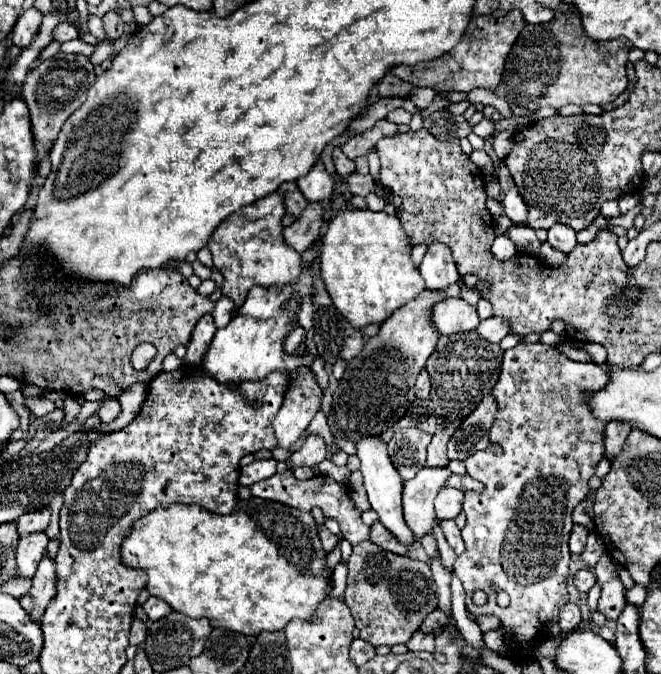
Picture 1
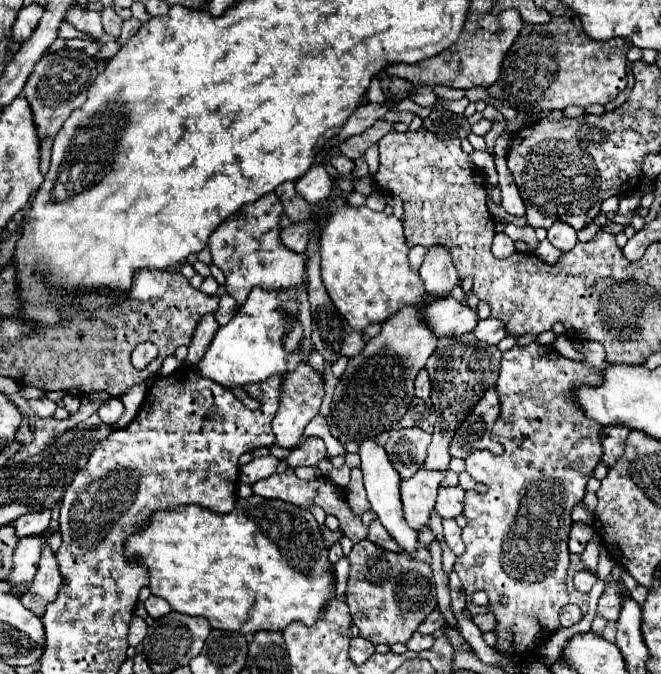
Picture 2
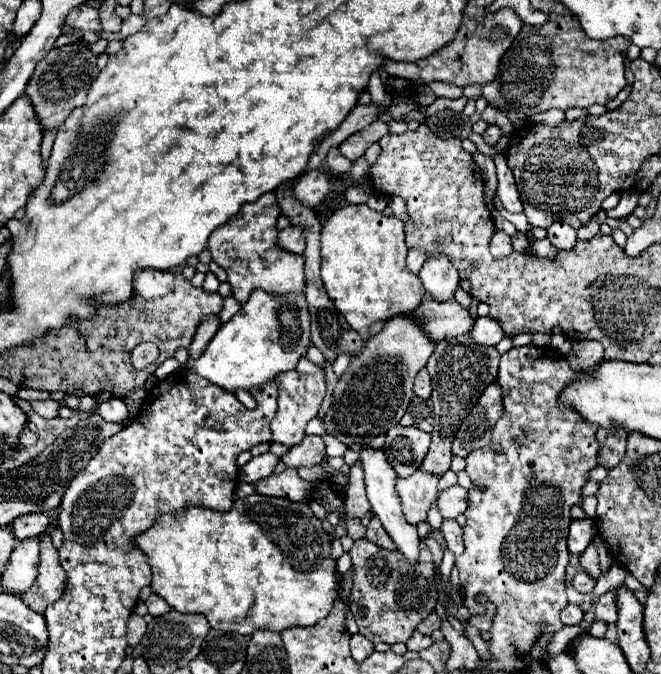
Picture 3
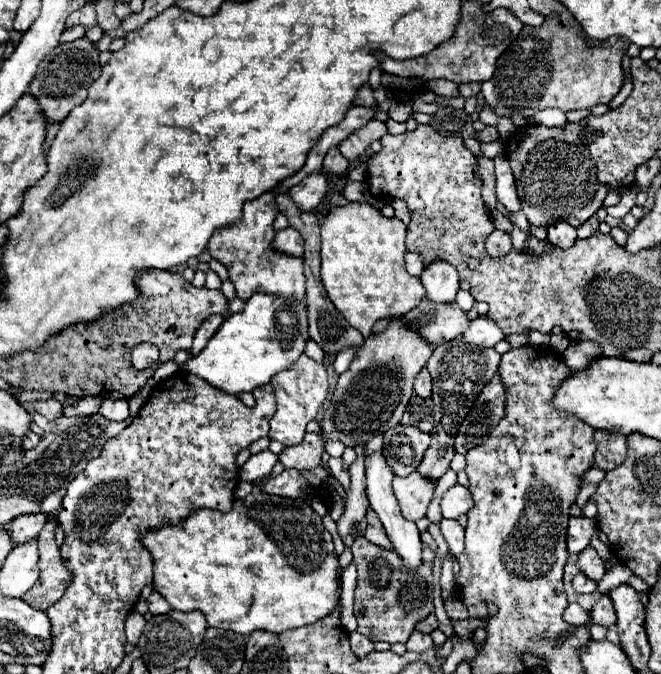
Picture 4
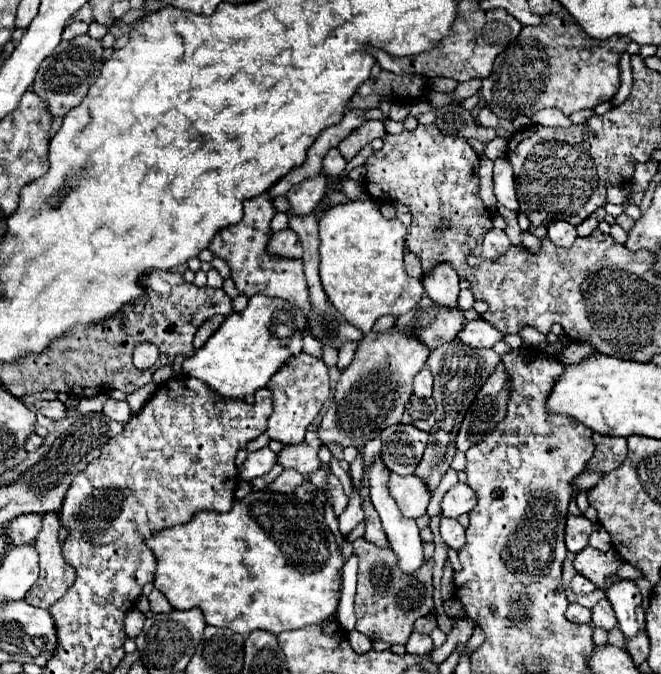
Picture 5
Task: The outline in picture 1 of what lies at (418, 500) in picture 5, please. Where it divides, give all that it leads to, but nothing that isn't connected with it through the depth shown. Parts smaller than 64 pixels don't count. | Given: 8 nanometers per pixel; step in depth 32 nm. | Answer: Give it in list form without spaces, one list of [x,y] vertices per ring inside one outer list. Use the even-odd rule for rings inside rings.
[[[422,468],[412,480],[404,482],[402,490],[404,516],[416,540],[432,532],[434,500],[438,490],[444,488],[448,476],[450,476],[448,468]]]

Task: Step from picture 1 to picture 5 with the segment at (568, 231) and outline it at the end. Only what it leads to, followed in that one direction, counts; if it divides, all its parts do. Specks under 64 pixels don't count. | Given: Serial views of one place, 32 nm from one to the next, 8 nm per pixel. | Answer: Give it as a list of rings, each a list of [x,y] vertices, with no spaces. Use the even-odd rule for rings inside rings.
[[[556,220],[548,226],[548,238],[562,248],[572,246],[572,242],[576,240],[576,228],[572,224],[568,224],[566,220]]]

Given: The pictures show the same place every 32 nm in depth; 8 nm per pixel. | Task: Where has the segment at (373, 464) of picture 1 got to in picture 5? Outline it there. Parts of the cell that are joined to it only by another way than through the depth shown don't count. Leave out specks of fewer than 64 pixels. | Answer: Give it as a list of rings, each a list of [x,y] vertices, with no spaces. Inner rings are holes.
[[[376,458],[374,466],[370,468],[370,500],[374,504],[374,508],[378,510],[380,514],[380,520],[382,520],[382,526],[384,526],[384,532],[386,532],[386,538],[390,542],[390,548],[392,552],[396,554],[398,558],[398,568],[404,572],[404,574],[414,574],[422,564],[424,564],[424,554],[422,554],[422,540],[420,540],[420,530],[416,526],[414,520],[408,520],[402,516],[400,508],[396,506],[394,498],[388,494],[388,470],[384,468],[382,460]]]

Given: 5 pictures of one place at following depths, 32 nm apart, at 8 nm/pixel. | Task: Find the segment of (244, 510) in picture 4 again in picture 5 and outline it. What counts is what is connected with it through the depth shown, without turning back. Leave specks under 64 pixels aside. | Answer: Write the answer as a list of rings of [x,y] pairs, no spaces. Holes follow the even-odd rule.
[[[252,490],[242,500],[234,500],[232,510],[224,514],[200,512],[190,522],[152,536],[148,546],[158,560],[154,586],[176,610],[200,608],[210,626],[230,628],[244,636],[254,630],[280,634],[284,630],[320,624],[338,610],[344,566],[342,550],[324,524],[324,514],[314,504],[300,502],[294,494]]]

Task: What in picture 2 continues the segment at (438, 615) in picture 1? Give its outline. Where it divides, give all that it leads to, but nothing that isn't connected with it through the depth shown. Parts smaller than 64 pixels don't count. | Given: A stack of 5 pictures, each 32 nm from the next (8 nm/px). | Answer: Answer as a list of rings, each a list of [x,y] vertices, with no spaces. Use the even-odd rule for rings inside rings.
[[[434,610],[434,612],[432,612],[432,614],[418,626],[418,632],[420,632],[420,634],[432,634],[434,630],[442,628],[444,622],[446,622],[444,616],[442,616],[438,610]]]

